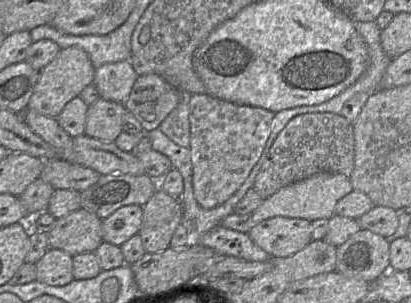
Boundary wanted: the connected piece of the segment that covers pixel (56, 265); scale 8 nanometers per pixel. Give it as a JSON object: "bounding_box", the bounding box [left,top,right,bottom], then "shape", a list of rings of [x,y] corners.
{"bounding_box":[36,248,74,286],"shape":[[[49,248],[36,263],[36,280],[50,286],[65,286],[74,280],[73,257],[60,249]]]}

